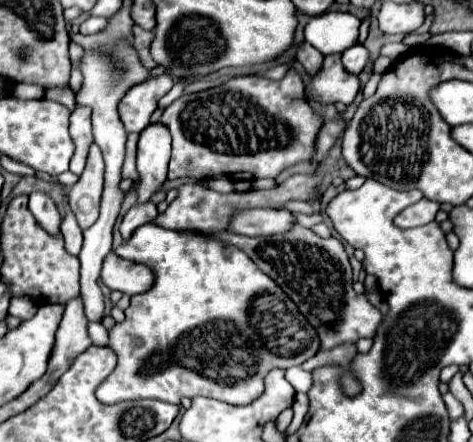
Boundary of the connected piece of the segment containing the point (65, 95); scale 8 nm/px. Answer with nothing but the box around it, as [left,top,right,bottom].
[46,87,74,109]

